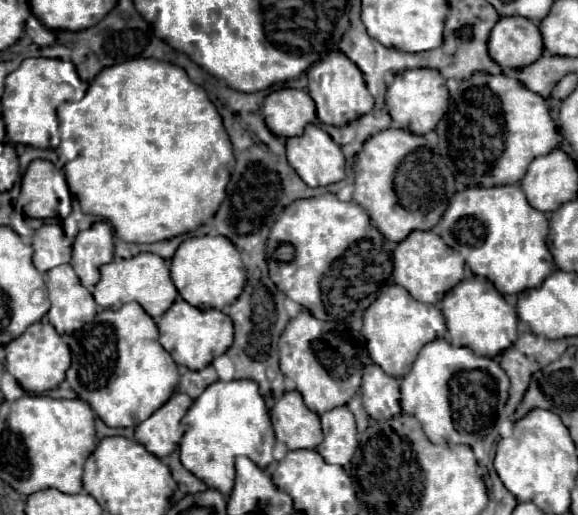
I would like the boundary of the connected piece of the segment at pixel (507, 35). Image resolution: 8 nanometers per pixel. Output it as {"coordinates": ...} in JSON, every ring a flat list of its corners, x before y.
{"coordinates":[[501,18,491,30,489,54,501,68,525,68,533,64,541,52,543,40,539,26,529,18]]}

